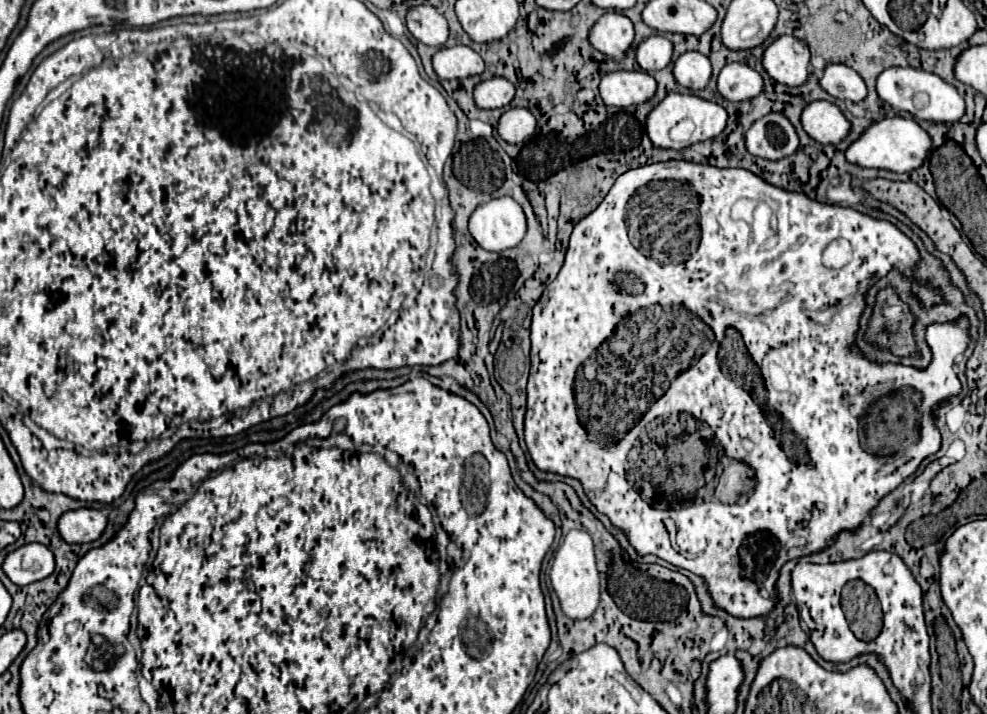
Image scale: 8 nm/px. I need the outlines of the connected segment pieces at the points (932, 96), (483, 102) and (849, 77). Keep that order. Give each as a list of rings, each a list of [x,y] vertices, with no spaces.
[[[889,66],[877,76],[879,98],[891,104],[895,110],[905,110],[915,118],[929,122],[957,122],[965,114],[965,100],[957,88],[943,82],[937,74],[913,68],[913,66]]]
[[[493,76],[475,86],[475,104],[479,108],[491,110],[507,106],[515,96],[515,86],[501,76]]]
[[[827,64],[819,78],[819,86],[839,100],[859,102],[867,96],[863,78],[845,64]]]

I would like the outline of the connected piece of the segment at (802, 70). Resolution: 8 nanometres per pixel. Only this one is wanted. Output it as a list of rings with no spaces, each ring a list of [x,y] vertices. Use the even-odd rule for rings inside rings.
[[[779,36],[765,48],[761,62],[773,80],[787,86],[799,86],[809,74],[809,48],[799,38],[795,40],[793,36]]]

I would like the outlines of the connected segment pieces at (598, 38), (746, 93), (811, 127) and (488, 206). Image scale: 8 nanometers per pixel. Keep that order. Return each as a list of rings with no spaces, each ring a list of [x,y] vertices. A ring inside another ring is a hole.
[[[615,10],[605,12],[589,30],[589,42],[611,58],[623,58],[633,42],[633,22]]]
[[[731,62],[723,66],[717,80],[717,90],[723,98],[739,102],[751,100],[763,90],[763,78],[759,72],[741,62]]]
[[[813,100],[807,104],[801,114],[801,124],[805,132],[819,144],[837,144],[851,128],[843,112],[827,100]]]
[[[501,196],[477,206],[469,218],[471,236],[489,252],[517,246],[525,236],[525,230],[525,214],[511,196]]]

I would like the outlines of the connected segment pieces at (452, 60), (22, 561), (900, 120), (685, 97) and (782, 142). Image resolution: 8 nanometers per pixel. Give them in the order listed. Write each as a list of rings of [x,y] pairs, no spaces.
[[[459,44],[459,46],[437,50],[437,54],[433,56],[433,68],[439,78],[461,80],[473,74],[481,74],[485,70],[485,64],[475,50]]]
[[[39,542],[23,544],[9,552],[3,560],[3,572],[19,586],[47,578],[55,568],[53,554]]]
[[[893,116],[873,122],[869,128],[863,130],[863,134],[849,144],[845,150],[845,158],[857,166],[863,168],[885,168],[893,172],[911,172],[917,166],[925,162],[929,152],[933,150],[929,134],[911,118]]]
[[[669,92],[647,116],[647,134],[657,148],[673,148],[683,150],[695,142],[703,142],[715,138],[723,132],[727,122],[727,112],[723,106],[703,100],[693,94]]]
[[[771,112],[751,124],[745,134],[745,146],[753,156],[779,160],[797,150],[799,138],[793,124],[783,114]]]

